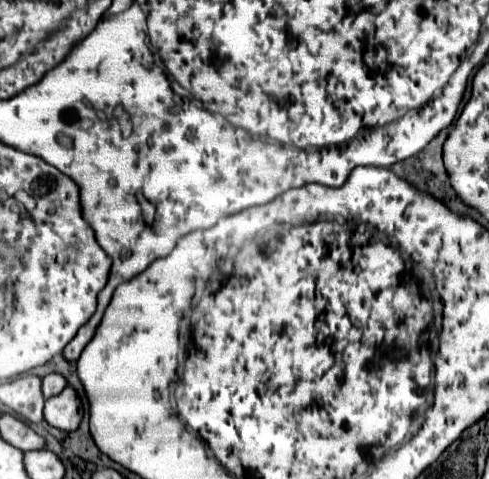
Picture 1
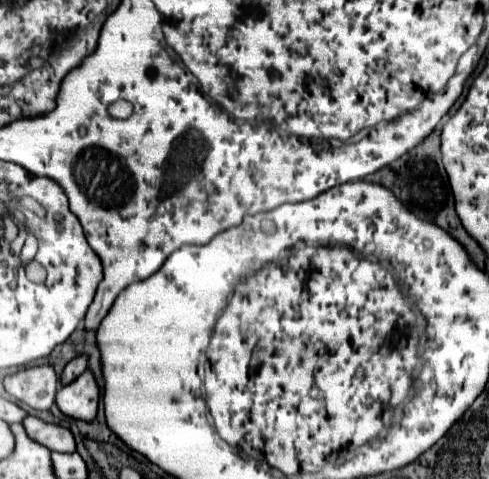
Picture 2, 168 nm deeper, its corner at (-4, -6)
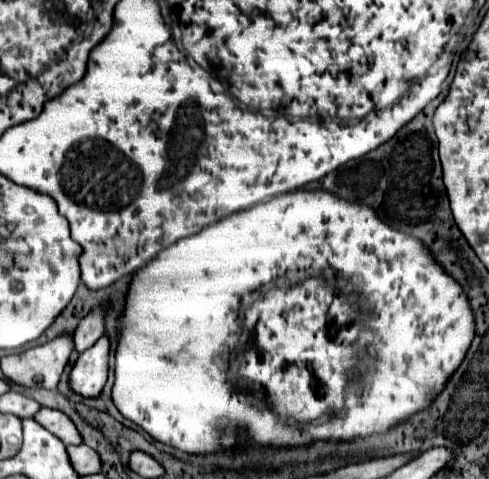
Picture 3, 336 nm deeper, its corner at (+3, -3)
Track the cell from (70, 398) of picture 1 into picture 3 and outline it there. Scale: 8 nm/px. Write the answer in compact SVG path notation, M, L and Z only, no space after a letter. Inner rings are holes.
M101 336L89 350L79 354L69 374L69 384L77 394L85 398L99 396L109 374L109 352L111 342L107 336Z

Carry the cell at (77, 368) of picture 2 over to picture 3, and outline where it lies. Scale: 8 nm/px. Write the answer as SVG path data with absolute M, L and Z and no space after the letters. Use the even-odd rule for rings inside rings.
M101 304L101 308L93 308L93 312L81 320L81 324L75 330L75 350L77 352L85 352L87 348L91 348L95 344L97 338L103 336L105 310L107 310L107 306Z

